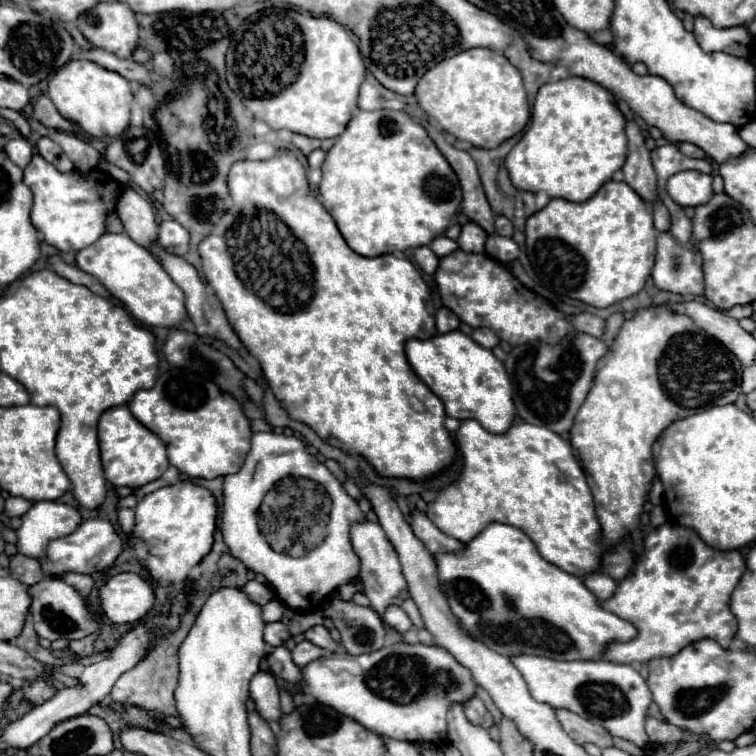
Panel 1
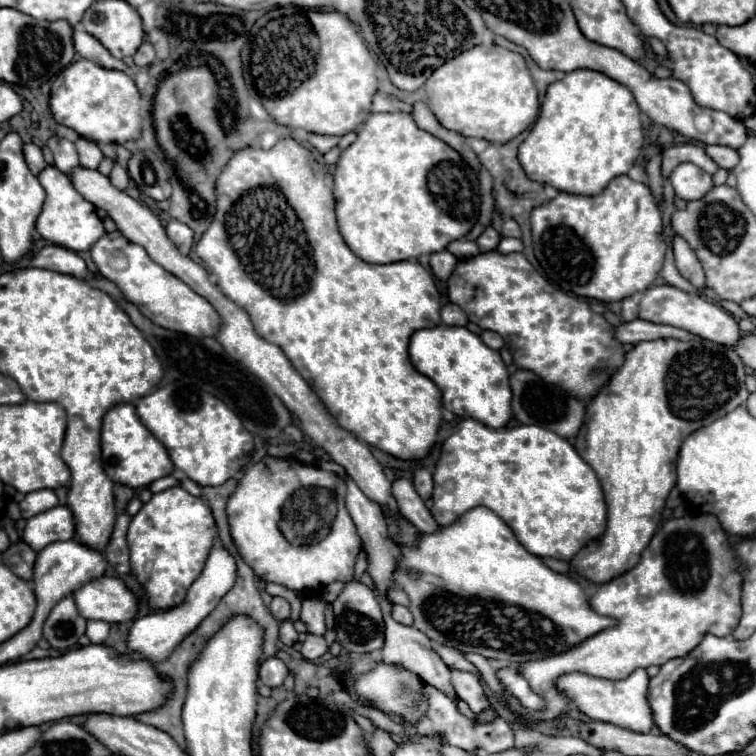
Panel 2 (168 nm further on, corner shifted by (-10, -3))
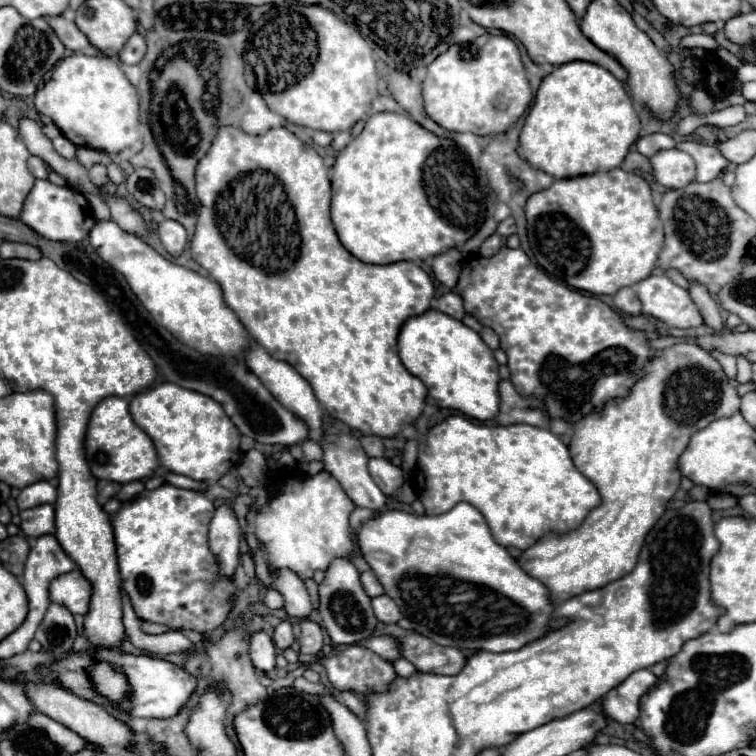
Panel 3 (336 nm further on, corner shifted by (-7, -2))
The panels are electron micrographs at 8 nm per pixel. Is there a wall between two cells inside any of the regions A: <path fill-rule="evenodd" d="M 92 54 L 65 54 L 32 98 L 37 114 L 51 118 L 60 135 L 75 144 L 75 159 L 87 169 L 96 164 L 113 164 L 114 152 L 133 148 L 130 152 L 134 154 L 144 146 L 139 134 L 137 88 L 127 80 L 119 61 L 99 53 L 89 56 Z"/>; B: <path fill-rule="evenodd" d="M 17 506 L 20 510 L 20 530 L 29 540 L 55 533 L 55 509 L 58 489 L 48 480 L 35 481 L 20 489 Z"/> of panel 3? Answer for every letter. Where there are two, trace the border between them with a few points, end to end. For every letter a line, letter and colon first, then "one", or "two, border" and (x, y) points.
A: two, border (76, 147), (83, 146), (99, 149), (112, 156)
B: two, border (53, 505), (41, 503), (20, 511)

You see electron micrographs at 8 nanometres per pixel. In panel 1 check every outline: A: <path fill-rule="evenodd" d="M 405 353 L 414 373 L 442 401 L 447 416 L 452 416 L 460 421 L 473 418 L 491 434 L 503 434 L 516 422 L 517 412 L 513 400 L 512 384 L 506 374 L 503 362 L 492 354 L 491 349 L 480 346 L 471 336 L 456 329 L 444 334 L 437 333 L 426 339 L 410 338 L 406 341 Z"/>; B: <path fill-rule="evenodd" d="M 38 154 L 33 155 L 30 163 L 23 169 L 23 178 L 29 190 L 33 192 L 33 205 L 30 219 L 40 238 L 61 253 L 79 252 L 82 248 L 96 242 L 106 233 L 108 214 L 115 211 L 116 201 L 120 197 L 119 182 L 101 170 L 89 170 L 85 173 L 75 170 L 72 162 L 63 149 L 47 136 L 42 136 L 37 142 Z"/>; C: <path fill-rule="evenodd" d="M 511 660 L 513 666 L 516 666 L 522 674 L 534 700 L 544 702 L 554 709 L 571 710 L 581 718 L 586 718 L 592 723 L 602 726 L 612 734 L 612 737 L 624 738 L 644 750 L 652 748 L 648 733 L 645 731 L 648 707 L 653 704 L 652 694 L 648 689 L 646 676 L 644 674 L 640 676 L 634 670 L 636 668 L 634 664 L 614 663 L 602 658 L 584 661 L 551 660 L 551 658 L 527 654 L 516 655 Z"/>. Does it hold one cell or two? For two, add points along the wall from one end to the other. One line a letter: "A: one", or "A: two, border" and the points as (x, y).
A: one
B: two, border (38, 153), (60, 171), (68, 172), (74, 170)
C: one

